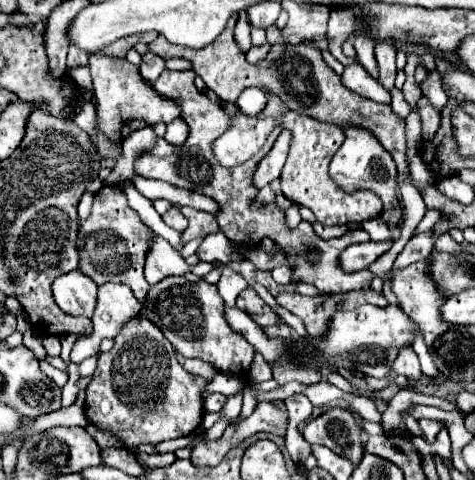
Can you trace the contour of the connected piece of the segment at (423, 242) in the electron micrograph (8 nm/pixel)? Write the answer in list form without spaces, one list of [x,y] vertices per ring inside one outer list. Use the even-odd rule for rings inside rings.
[[[427,231],[427,233],[421,233],[419,237],[413,237],[413,239],[409,239],[409,243],[405,245],[405,249],[397,255],[397,259],[395,259],[395,263],[393,263],[393,267],[407,267],[407,265],[411,265],[411,263],[415,263],[415,261],[419,261],[419,259],[425,259],[425,257],[429,257],[429,253],[433,251],[433,233],[431,231]]]

